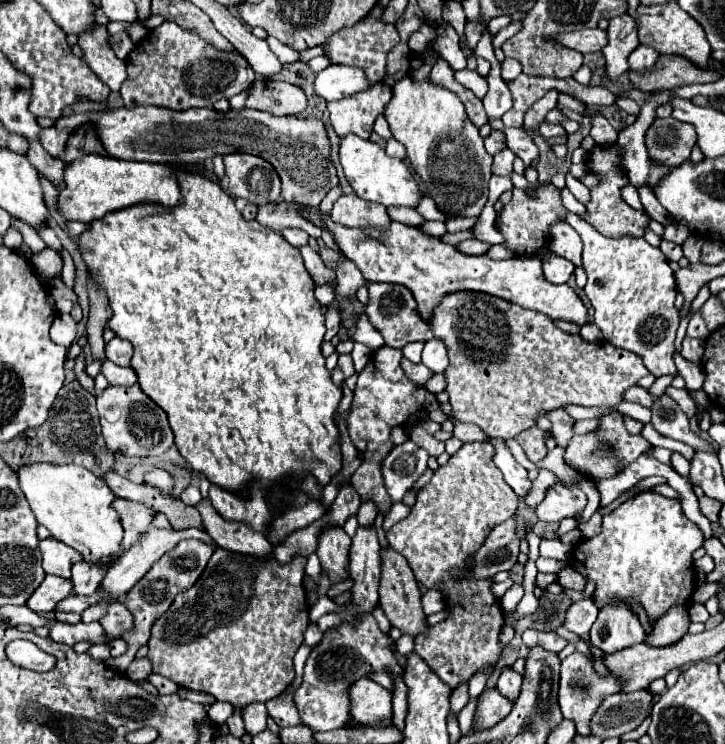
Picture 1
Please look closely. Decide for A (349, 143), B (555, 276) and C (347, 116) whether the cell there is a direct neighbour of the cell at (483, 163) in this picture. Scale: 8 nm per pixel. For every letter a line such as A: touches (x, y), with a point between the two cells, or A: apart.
A: touches (411, 168)
B: apart
C: touches (389, 100)

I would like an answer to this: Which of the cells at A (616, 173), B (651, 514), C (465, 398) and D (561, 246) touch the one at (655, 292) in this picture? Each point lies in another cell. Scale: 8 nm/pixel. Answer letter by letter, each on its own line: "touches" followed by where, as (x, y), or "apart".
A: touches (606, 235)
B: apart
C: touches (629, 351)
D: touches (579, 237)

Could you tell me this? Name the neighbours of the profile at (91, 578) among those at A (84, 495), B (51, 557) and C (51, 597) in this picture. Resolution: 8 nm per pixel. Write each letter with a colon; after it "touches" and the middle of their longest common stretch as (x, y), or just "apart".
A: touches (94, 564)
B: touches (72, 567)
C: touches (70, 587)

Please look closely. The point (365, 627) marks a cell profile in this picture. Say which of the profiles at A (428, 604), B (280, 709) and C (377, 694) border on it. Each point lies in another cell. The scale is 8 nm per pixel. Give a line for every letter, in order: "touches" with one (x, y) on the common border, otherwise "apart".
A: apart
B: touches (295, 707)
C: touches (348, 695)

